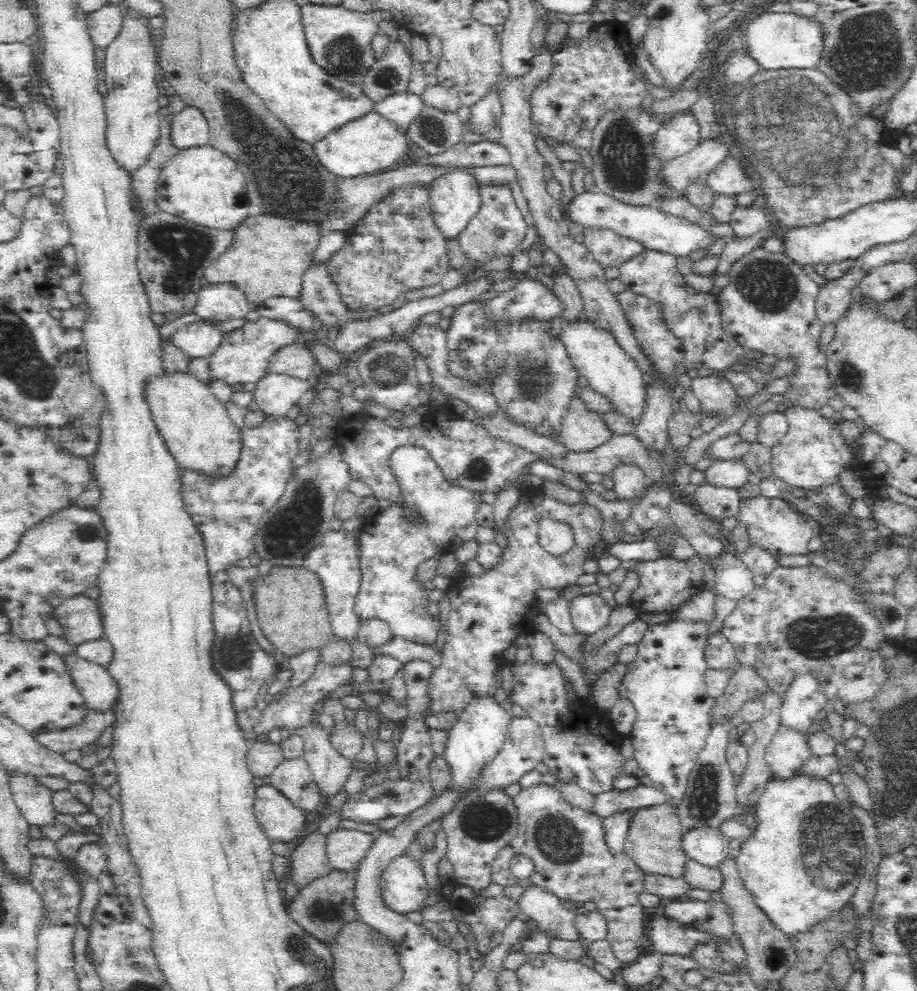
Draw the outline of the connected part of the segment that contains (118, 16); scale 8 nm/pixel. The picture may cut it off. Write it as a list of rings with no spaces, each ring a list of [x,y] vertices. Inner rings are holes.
[[[107,3],[100,10],[85,14],[86,30],[94,47],[106,49],[116,39],[123,25],[122,9],[122,4]]]

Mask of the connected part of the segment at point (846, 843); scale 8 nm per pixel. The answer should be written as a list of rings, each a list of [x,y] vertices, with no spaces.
[[[792,776],[788,778],[778,778],[776,780],[769,780],[764,786],[760,798],[757,800],[757,811],[755,812],[752,820],[753,826],[756,827],[755,833],[750,835],[746,840],[741,841],[739,854],[734,858],[734,867],[738,871],[738,875],[742,877],[743,885],[746,890],[754,897],[756,904],[764,909],[766,914],[784,931],[786,935],[796,932],[805,932],[812,924],[820,922],[822,918],[826,918],[830,912],[838,910],[851,902],[852,895],[855,893],[854,885],[856,885],[862,874],[864,874],[864,856],[865,846],[863,834],[861,832],[860,823],[849,806],[846,800],[839,800],[834,795],[833,786],[826,781],[826,779],[814,778],[810,776]]]

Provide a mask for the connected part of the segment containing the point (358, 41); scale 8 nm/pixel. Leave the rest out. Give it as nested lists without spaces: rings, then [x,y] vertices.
[[[309,3],[301,7],[301,23],[310,53],[318,66],[347,83],[360,84],[364,80],[370,66],[376,62],[371,41],[379,29],[372,14],[347,10],[340,5],[336,7]]]

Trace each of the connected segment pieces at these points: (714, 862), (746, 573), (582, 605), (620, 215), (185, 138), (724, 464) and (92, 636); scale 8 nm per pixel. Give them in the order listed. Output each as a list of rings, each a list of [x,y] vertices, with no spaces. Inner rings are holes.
[[[697,828],[689,830],[683,838],[683,849],[689,860],[692,860],[708,868],[717,868],[720,863],[727,861],[732,855],[730,851],[730,838],[726,836],[719,828]]]
[[[724,552],[715,568],[714,593],[737,602],[754,587],[753,574],[744,561],[737,554]]]
[[[598,594],[576,596],[569,602],[570,615],[577,632],[594,634],[604,628],[614,614],[614,607]]]
[[[586,192],[580,196],[575,196],[569,205],[567,215],[571,223],[580,226],[609,228],[622,236],[640,241],[646,249],[671,254],[675,257],[688,256],[696,250],[706,250],[710,246],[714,248],[723,239],[708,230],[704,230],[698,223],[691,220],[672,216],[660,209],[654,209],[654,207],[629,207],[608,195],[596,192]]]
[[[185,106],[172,120],[171,137],[180,149],[208,145],[209,132],[210,128],[204,114],[194,106]]]
[[[743,459],[717,460],[705,472],[706,484],[737,490],[747,485],[747,467]]]
[[[84,595],[66,598],[51,617],[63,627],[63,638],[72,646],[103,638],[97,603]]]

